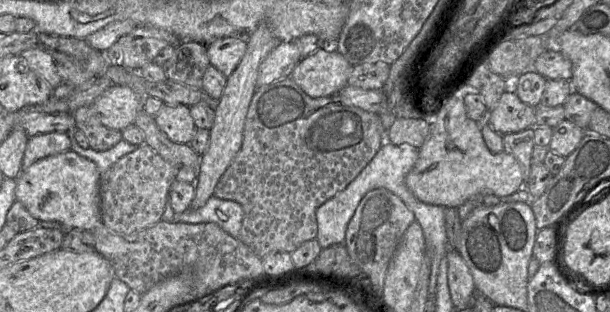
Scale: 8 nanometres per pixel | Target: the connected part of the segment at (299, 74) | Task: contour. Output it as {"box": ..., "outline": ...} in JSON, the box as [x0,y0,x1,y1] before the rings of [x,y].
{"box":[291,46,352,97],"outline":[[[325,46],[303,58],[291,78],[308,96],[329,97],[348,85],[352,68],[333,47]]]}

